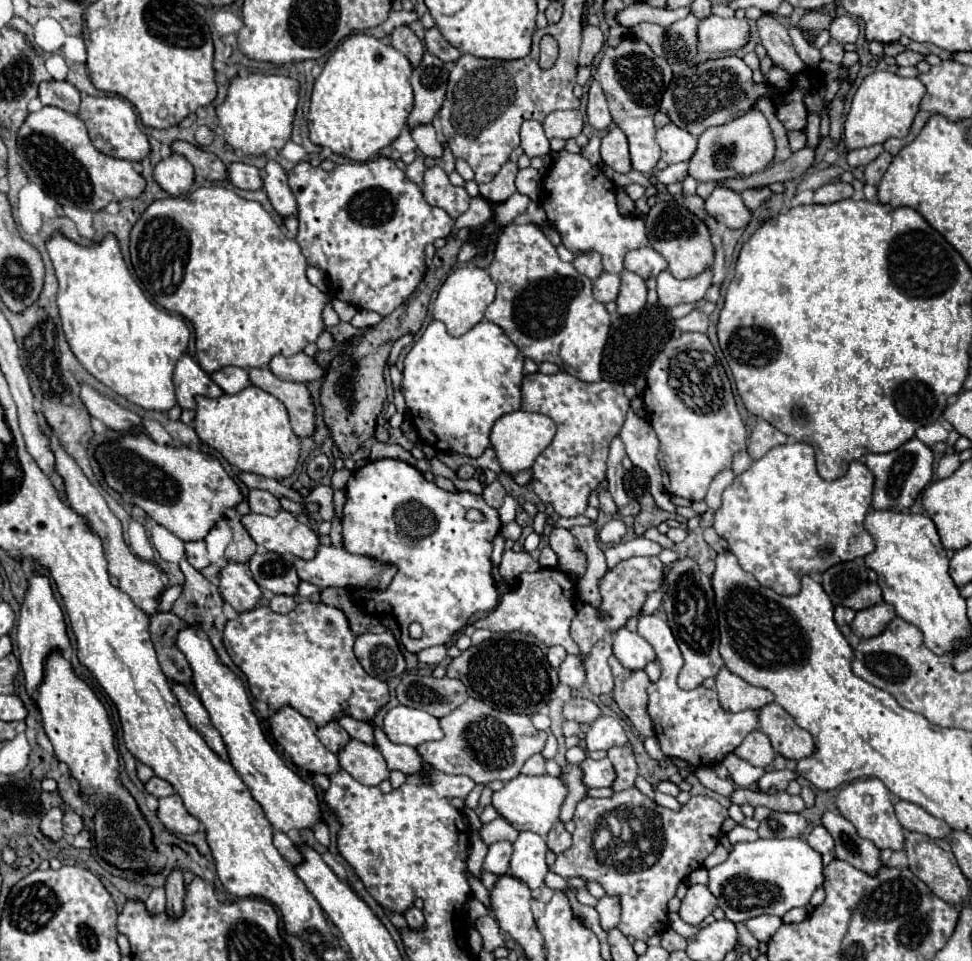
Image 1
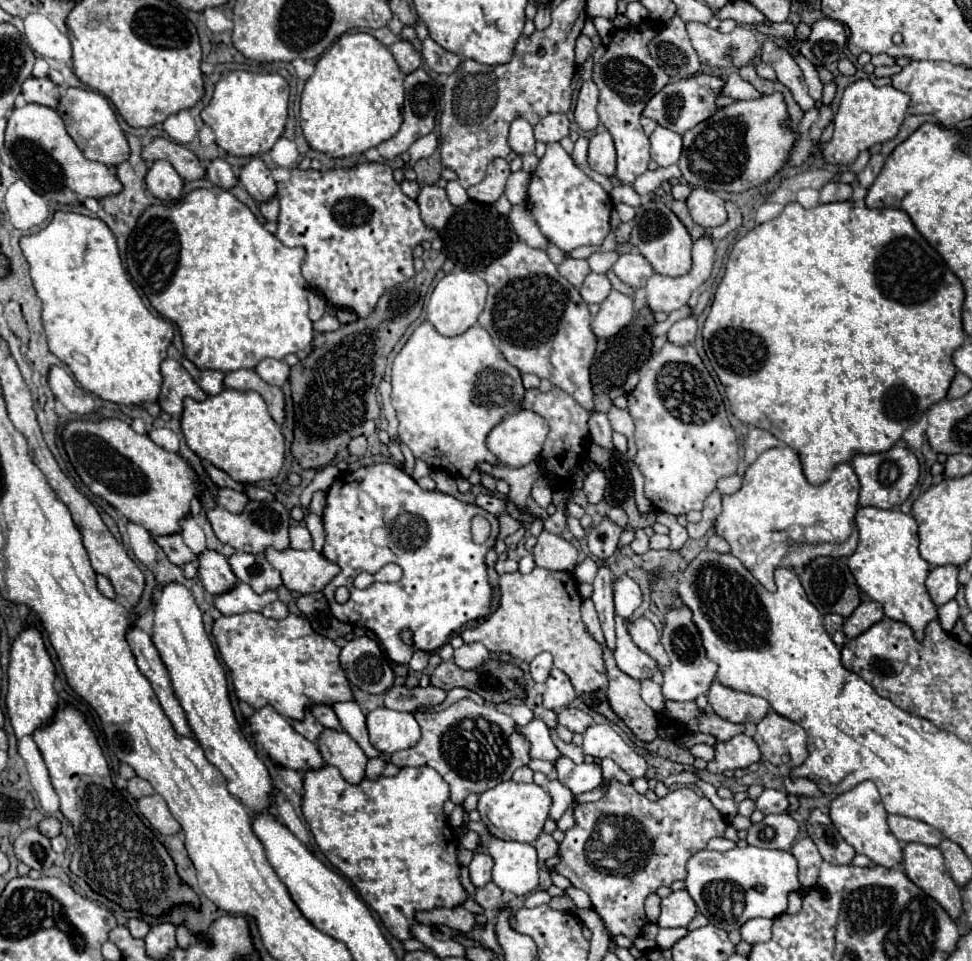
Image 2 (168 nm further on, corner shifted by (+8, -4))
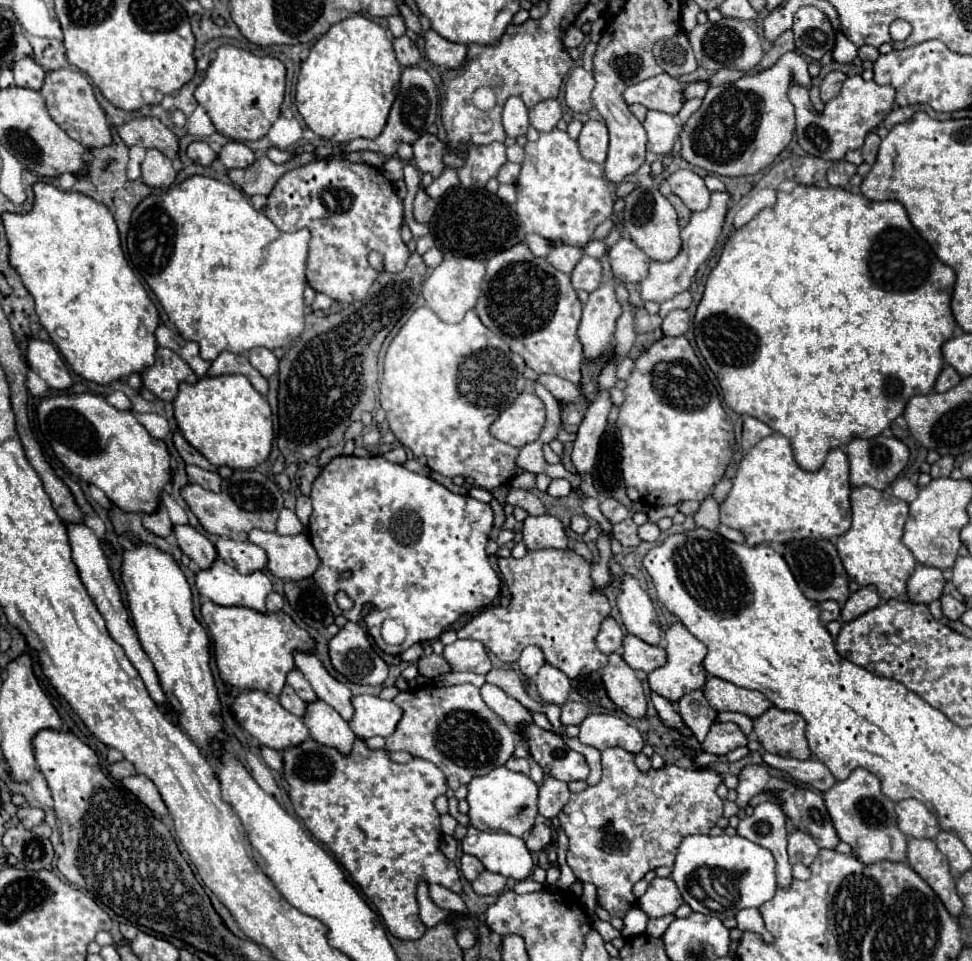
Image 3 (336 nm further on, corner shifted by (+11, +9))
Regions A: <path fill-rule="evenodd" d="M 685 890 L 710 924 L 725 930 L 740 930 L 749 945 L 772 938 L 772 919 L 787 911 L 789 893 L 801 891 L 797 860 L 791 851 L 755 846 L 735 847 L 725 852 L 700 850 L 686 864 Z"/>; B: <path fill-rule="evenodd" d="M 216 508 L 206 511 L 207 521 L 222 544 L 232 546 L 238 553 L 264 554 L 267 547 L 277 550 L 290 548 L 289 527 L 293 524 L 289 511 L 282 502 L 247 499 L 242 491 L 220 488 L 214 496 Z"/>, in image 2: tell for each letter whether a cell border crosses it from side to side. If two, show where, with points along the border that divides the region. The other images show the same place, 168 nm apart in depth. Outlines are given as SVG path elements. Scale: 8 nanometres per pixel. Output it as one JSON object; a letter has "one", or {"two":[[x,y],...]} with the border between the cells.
{"A":{"two":[[771,919],[759,916],[753,917],[740,929]]},"B":{"two":[[248,499],[237,513],[217,505]]}}

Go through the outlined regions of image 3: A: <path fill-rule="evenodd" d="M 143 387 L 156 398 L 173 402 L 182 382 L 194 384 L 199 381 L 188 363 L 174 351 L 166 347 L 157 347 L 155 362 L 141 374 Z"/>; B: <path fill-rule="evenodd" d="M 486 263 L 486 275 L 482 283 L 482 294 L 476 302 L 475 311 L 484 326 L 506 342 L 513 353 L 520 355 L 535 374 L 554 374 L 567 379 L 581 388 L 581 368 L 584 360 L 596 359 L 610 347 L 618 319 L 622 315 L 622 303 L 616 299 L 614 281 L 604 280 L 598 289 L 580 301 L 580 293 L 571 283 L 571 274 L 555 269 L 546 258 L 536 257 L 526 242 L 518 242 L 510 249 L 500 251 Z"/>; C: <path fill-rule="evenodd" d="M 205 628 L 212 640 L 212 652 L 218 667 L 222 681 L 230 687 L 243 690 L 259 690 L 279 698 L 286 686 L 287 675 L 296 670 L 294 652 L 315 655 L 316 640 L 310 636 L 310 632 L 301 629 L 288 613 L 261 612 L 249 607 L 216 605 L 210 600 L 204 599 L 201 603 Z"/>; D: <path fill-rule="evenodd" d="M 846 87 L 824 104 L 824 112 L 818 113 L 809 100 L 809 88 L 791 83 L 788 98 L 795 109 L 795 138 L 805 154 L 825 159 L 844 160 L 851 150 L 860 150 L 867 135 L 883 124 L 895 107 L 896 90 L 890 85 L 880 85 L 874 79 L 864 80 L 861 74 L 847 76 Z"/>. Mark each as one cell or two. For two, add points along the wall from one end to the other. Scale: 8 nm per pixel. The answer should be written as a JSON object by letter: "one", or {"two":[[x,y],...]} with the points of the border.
{"A":"one","B":{"two":[[584,301],[576,336],[582,345],[585,359]]},"C":"one","D":"one"}

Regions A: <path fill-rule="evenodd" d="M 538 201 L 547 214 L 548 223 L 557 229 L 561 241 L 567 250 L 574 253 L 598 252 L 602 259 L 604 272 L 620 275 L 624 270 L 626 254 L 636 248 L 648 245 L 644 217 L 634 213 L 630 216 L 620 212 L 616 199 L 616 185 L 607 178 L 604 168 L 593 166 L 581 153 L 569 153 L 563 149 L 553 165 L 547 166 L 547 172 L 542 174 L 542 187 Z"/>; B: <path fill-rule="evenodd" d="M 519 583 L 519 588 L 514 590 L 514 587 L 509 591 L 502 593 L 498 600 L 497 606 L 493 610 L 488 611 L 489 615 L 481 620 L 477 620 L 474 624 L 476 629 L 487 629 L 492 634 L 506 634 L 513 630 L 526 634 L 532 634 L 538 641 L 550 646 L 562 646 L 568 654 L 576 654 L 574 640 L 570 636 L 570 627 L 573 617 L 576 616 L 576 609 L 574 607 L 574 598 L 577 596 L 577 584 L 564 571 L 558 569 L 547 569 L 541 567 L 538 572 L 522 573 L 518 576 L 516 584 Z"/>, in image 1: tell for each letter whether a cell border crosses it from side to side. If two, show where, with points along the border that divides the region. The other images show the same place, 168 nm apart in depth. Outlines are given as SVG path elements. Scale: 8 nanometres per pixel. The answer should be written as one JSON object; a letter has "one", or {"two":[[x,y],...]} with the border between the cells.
{"A":"one","B":"one"}

